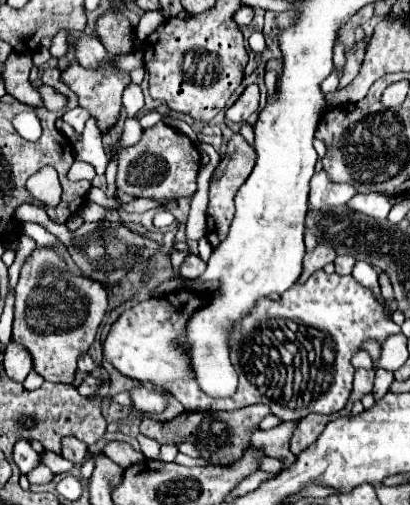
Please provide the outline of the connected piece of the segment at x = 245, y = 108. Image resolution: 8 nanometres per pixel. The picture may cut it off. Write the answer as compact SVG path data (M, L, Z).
M249 85L243 91L243 95L227 109L225 119L233 121L233 123L245 123L257 111L257 103L259 103L259 87Z

